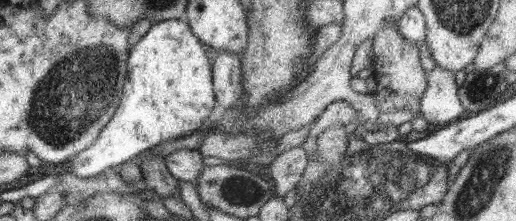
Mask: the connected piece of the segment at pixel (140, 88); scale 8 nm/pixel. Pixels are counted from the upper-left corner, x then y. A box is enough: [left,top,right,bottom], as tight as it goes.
[68,20,216,178]

